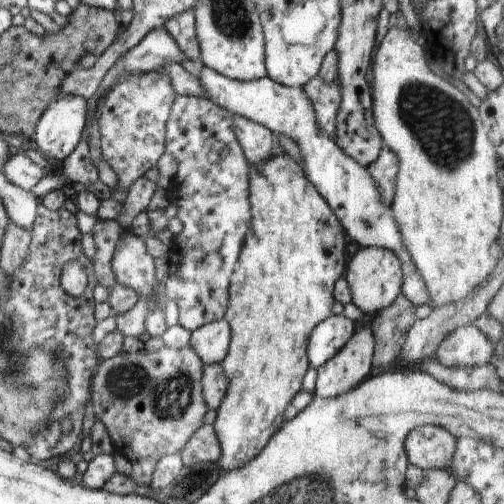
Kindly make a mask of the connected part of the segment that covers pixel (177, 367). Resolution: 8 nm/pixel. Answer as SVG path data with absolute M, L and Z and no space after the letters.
M189 344L179 349L165 346L161 352L122 351L112 358L100 361L96 374L91 380L91 401L95 418L106 427L114 451L130 461L131 477L136 487L148 486L150 489L149 484L158 461L163 456L180 454L188 439L203 425L202 420L209 410L201 387L203 365L200 357Z

